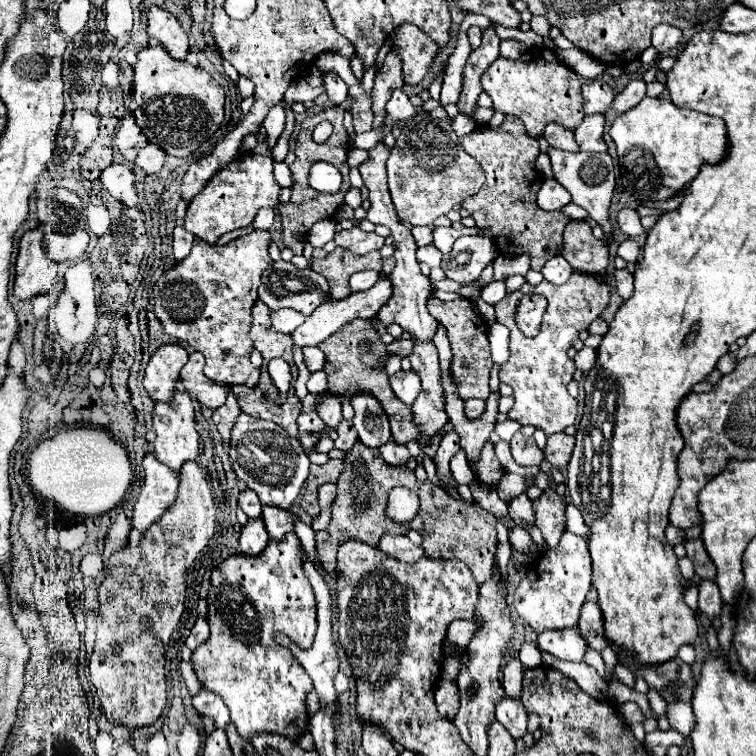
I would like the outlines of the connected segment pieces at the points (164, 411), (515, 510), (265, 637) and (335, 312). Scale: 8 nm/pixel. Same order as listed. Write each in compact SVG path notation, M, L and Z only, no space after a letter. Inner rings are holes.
M175 392L173 400L167 404L155 404L153 410L153 430L157 434L153 442L153 450L159 462L169 466L171 470L179 472L185 460L195 460L199 456L199 434L195 430L195 416L193 416L193 402L187 392Z
M523 492L521 496L513 498L511 500L511 508L509 508L509 514L511 518L521 526L521 522L533 522L535 516L533 516L533 508L531 508L531 500L529 496Z
M285 534L283 540L269 540L261 556L235 554L223 560L211 570L211 586L207 592L211 636L205 644L193 650L191 666L205 690L211 690L223 698L231 710L231 722L241 738L251 738L255 732L271 732L297 740L309 730L309 716L305 708L305 696L313 690L313 682L301 668L291 650L275 642L275 634L289 636L299 648L313 644L317 628L317 608L313 588L301 570L301 550L297 534Z
M381 278L381 280L377 280L377 284L373 286L373 288L369 288L369 290L365 290L365 292L353 292L349 298L345 298L345 300L331 300L329 304L321 304L291 336L293 336L293 340L297 340L297 344L303 348L303 346L317 346L317 344L321 344L325 338L329 338L333 332L337 332L343 324L349 324L351 320L355 320L355 318L365 318L365 320L369 320L369 318L373 318L375 314L377 314L377 310L389 300L393 296L393 284L391 284L391 280L389 278Z

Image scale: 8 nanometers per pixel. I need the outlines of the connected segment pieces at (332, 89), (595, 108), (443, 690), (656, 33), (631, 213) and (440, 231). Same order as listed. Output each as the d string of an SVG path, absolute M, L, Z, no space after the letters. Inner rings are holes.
M325 72L325 74L323 74L323 84L325 84L325 88L327 88L329 100L331 100L335 106L341 106L341 104L347 100L347 96L349 96L347 84L345 84L337 74Z
M583 82L581 86L581 94L583 94L583 108L585 108L585 114L597 114L597 112L607 112L613 98L615 98L615 92L613 88L607 84L607 82Z
M443 682L437 686L435 690L435 704L437 710L443 718L453 720L453 716L457 714L459 708L459 700L457 700L457 684L455 682Z
M661 24L657 28L653 28L653 36L651 36L651 46L663 54L671 48L675 48L679 44L679 38L681 38L681 30L675 28L675 26L669 26L669 24Z
M625 208L625 210L617 212L617 224L627 236L643 234L643 226L639 222L639 214L635 210L631 210L631 208Z
M449 226L449 228L435 228L433 230L433 244L443 252L443 254L449 254L451 252L451 248L453 248L453 244L455 244L455 240L461 236L461 232L459 230L455 230L453 226Z

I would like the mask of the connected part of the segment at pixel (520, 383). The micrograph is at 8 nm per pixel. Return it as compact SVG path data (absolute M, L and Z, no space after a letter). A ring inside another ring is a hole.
M573 272L571 278L561 286L553 286L547 280L543 280L535 288L529 284L523 284L521 290L507 294L495 306L497 322L505 324L511 330L509 360L501 366L501 372L499 372L501 382L513 388L515 404L507 412L509 420L519 422L521 426L531 424L535 428L541 428L547 436L555 432L563 432L567 426L575 424L577 400L571 398L565 388L573 380L575 364L567 356L567 350L579 338L579 330L587 328L605 310L607 302L609 302L609 284L603 278ZM525 294L541 294L547 298L547 310L541 322L541 332L535 338L527 338L517 328L517 322L515 322L517 304Z

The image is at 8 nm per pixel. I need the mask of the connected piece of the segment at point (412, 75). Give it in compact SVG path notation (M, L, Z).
M403 24L395 30L391 50L397 50L403 62L403 82L419 84L433 64L439 46L429 42L429 36L419 32L413 24Z

